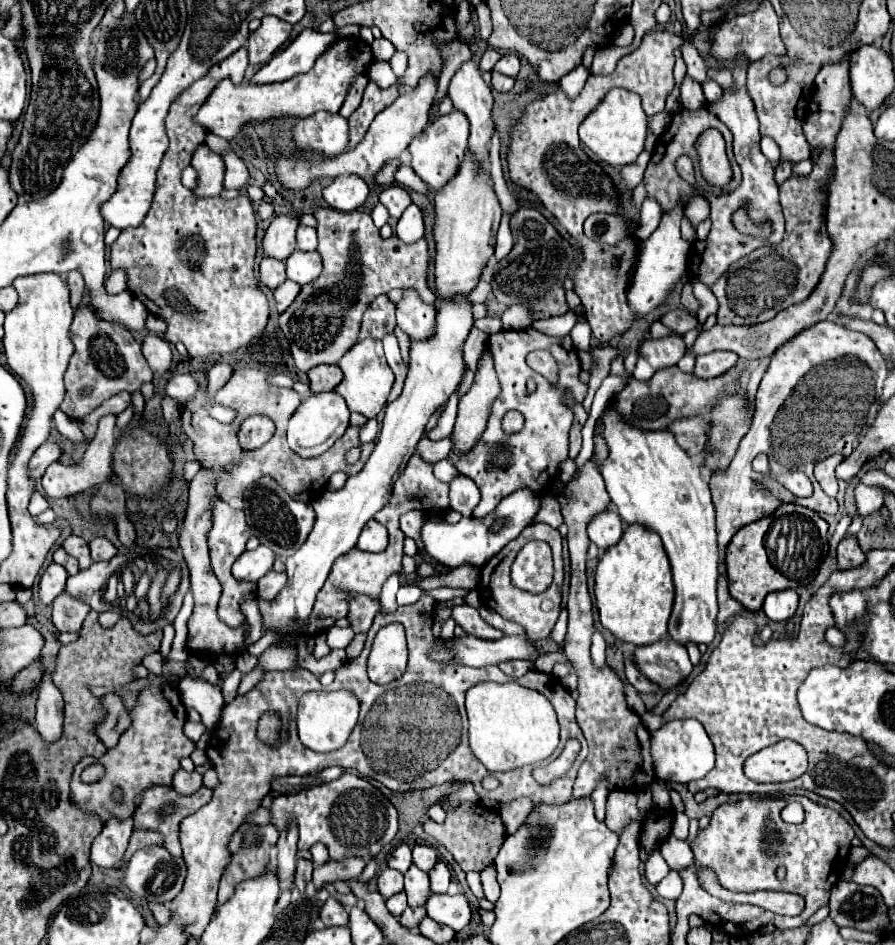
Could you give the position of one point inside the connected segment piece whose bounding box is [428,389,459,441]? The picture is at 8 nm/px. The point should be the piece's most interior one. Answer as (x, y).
(444, 427)

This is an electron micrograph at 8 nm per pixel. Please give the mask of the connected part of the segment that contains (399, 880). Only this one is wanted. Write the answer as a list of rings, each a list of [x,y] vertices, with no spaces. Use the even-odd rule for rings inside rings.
[[[383,868],[377,878],[377,888],[383,898],[391,898],[393,894],[403,890],[403,874],[391,868]]]

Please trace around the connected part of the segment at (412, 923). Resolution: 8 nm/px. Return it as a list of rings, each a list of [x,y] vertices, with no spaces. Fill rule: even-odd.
[[[421,906],[421,908],[407,908],[401,916],[399,916],[399,922],[401,922],[401,926],[405,926],[405,928],[415,928],[421,920],[423,920],[423,916],[425,916],[425,908]]]

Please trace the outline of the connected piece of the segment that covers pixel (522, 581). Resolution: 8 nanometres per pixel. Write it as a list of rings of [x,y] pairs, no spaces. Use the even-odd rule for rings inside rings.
[[[529,542],[513,562],[511,580],[515,586],[529,592],[543,592],[553,580],[551,548],[545,542]]]

